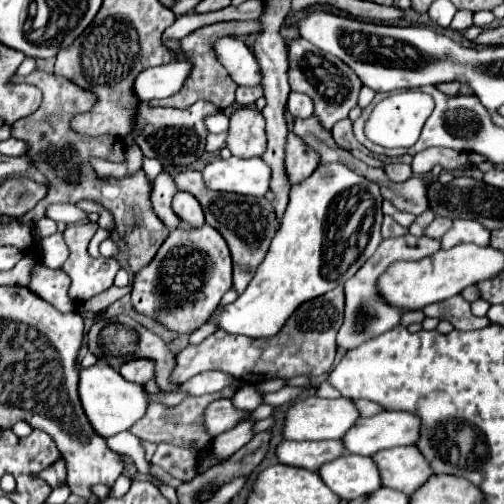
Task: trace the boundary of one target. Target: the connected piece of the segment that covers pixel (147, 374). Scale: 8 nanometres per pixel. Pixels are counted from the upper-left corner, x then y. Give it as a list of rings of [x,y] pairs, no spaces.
[[[132,357],[128,359],[122,369],[120,375],[124,379],[130,379],[134,383],[146,383],[146,379],[154,377],[154,361],[152,359],[144,359],[144,357]]]

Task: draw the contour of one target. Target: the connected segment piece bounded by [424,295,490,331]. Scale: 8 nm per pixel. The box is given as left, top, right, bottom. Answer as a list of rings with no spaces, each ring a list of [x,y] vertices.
[[[454,295],[450,299],[440,301],[440,303],[426,305],[424,315],[446,319],[458,331],[472,331],[472,329],[478,329],[478,327],[486,327],[490,323],[486,317],[474,317],[470,313],[470,303],[464,301],[460,295]]]

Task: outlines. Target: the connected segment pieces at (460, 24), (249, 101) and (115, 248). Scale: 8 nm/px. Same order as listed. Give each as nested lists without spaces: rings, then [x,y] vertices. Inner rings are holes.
[[[458,11],[450,23],[452,29],[456,31],[462,31],[462,29],[468,29],[472,25],[472,13],[470,11]]]
[[[238,87],[236,91],[236,103],[246,107],[246,105],[254,105],[254,101],[262,97],[262,89],[254,89],[254,87]]]
[[[108,238],[100,243],[99,251],[102,257],[118,257],[120,255],[120,245],[114,239]]]

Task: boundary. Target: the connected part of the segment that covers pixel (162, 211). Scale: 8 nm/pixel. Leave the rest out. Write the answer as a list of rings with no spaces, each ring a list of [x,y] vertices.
[[[160,173],[156,177],[156,181],[154,181],[154,189],[152,189],[150,201],[152,201],[152,207],[154,207],[156,215],[164,221],[164,225],[168,229],[176,229],[180,225],[178,217],[174,215],[174,211],[170,207],[170,203],[172,203],[176,193],[178,193],[178,187],[176,187],[174,179],[170,175],[166,175],[166,173]]]

